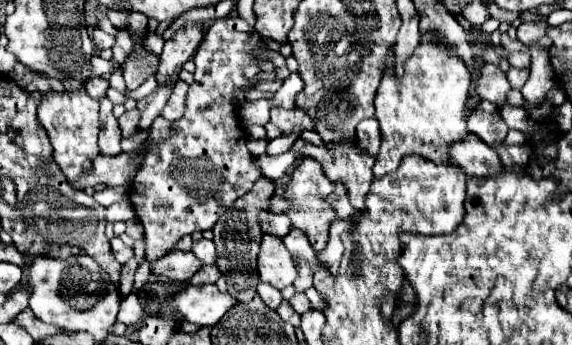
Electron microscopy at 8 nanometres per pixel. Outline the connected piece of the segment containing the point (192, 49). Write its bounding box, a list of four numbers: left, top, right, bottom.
[156,24,202,86]

